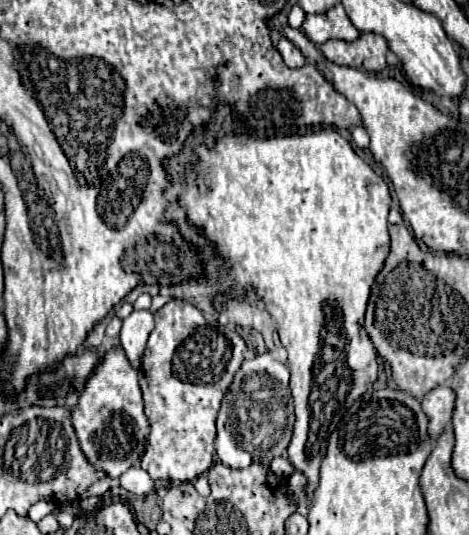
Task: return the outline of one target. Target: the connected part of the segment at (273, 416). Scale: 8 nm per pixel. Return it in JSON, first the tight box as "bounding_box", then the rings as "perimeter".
{"bounding_box":[215,354,295,468],"perimeter":[[[269,354],[245,360],[219,408],[215,438],[217,456],[229,468],[249,466],[257,456],[269,464],[275,456],[285,454],[293,434],[293,424],[295,408],[289,390],[287,366],[279,366],[279,362],[275,362]]]}

